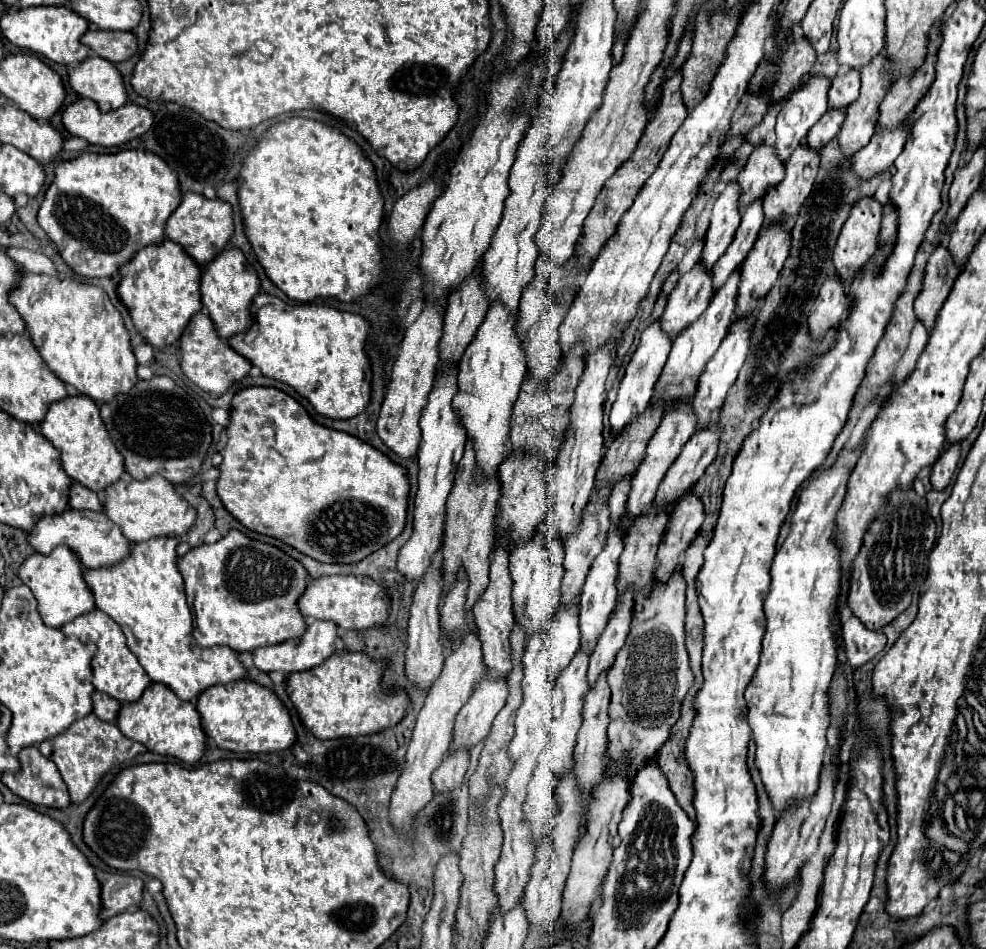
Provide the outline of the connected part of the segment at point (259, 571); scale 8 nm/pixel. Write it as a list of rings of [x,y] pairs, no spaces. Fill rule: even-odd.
[[[233,529],[213,545],[197,545],[179,557],[179,573],[187,591],[187,603],[191,605],[195,629],[193,641],[199,647],[225,645],[235,651],[253,651],[265,645],[277,645],[299,637],[305,629],[303,615],[297,609],[297,601],[307,587],[307,571],[301,563],[287,557],[281,549],[249,539],[241,531]]]

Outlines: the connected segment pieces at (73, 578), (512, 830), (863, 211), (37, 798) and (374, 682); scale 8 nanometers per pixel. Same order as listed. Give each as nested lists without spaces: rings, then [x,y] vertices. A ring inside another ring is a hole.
[[[65,545],[55,547],[49,555],[39,555],[39,553],[29,555],[17,569],[17,577],[27,587],[33,589],[37,605],[39,605],[39,615],[43,615],[45,625],[61,627],[73,621],[75,617],[89,613],[95,607],[91,589],[83,581],[83,565],[75,557],[75,553]]]
[[[513,767],[509,777],[507,777],[507,793],[503,797],[503,801],[499,803],[499,819],[501,819],[501,827],[505,833],[505,841],[503,841],[503,851],[501,857],[495,865],[495,891],[499,895],[499,907],[501,911],[511,911],[515,903],[521,901],[523,897],[523,889],[529,881],[529,869],[535,861],[535,847],[531,843],[531,833],[529,829],[523,825],[523,811],[521,805],[525,801],[525,789],[527,789],[527,781],[533,773],[533,767]]]
[[[861,199],[851,209],[851,217],[845,221],[845,225],[841,229],[841,235],[839,235],[837,245],[833,249],[833,265],[835,265],[835,271],[839,273],[839,279],[843,281],[845,287],[849,287],[851,277],[855,277],[855,273],[859,269],[863,269],[863,265],[867,265],[867,261],[871,261],[875,257],[881,213],[883,213],[883,205],[879,205],[875,199]]]
[[[27,747],[19,751],[19,773],[3,773],[1,781],[21,799],[33,805],[45,807],[67,807],[69,793],[57,771],[57,767],[39,753],[39,749]]]
[[[333,653],[327,661],[323,661],[323,665],[289,673],[285,689],[297,709],[301,725],[317,739],[377,733],[395,725],[409,709],[409,699],[405,693],[381,693],[381,671],[383,663],[371,661],[365,653]]]

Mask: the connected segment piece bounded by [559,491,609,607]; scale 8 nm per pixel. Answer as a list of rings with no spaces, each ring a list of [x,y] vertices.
[[[601,491],[599,495],[591,495],[585,511],[583,511],[583,519],[579,525],[579,531],[573,537],[567,537],[565,543],[565,575],[563,575],[563,583],[561,583],[561,599],[559,603],[563,607],[571,607],[571,605],[579,605],[579,593],[583,587],[583,581],[587,577],[587,569],[591,569],[591,561],[595,561],[593,557],[599,555],[599,549],[603,549],[603,541],[607,537],[607,529],[609,529],[609,507],[607,507],[607,499],[609,493]]]

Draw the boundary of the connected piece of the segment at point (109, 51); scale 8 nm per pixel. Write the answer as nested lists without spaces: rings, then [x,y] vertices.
[[[91,27],[83,37],[81,43],[87,45],[95,55],[111,61],[111,63],[119,63],[129,59],[135,51],[137,51],[137,41],[133,33],[111,33],[111,31],[99,31],[95,27]]]

